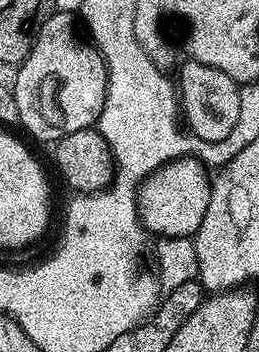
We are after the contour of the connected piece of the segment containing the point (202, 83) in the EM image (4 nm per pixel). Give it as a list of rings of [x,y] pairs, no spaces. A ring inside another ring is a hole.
[[[188,58],[179,71],[177,90],[181,115],[194,138],[200,142],[214,145],[227,139],[239,119],[240,84],[223,71]]]

